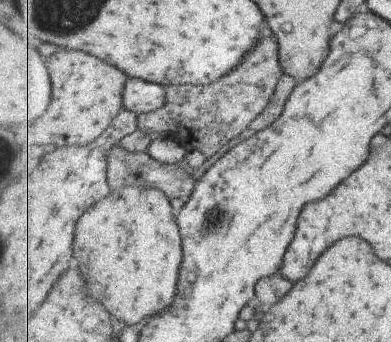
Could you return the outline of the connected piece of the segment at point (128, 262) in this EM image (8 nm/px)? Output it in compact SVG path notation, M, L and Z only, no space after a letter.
M131 185L121 191L113 191L107 199L93 205L85 217L81 217L75 257L79 259L79 271L83 273L91 295L99 301L105 301L105 307L113 313L113 317L121 319L123 323L137 325L141 319L167 309L177 295L179 269L183 259L181 233L169 197L161 189L151 189L146 185Z

